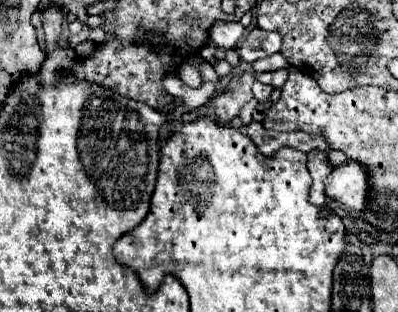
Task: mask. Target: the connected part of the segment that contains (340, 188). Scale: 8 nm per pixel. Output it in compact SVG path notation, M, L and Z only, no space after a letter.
M350 161L336 167L326 179L326 195L356 213L366 211L370 201L370 173L366 165L360 161Z

